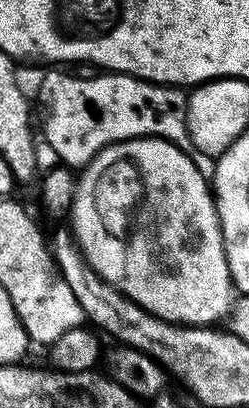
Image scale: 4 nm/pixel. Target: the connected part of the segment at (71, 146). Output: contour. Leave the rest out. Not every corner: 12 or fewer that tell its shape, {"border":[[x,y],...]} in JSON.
{"border":[[45,73],[44,140],[81,170],[104,147],[194,149],[181,90]]}

